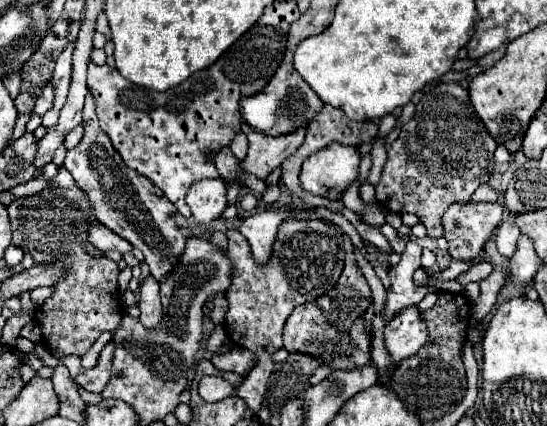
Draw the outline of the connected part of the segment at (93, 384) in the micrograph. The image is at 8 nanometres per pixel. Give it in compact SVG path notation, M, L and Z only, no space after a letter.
M110 342L110 344L102 350L96 368L92 368L92 370L80 370L80 372L78 372L78 376L76 376L76 384L78 384L78 386L82 386L82 388L88 390L88 392L96 392L96 394L100 394L100 392L106 388L106 384L108 384L108 380L110 380L112 346L114 346L114 344Z

